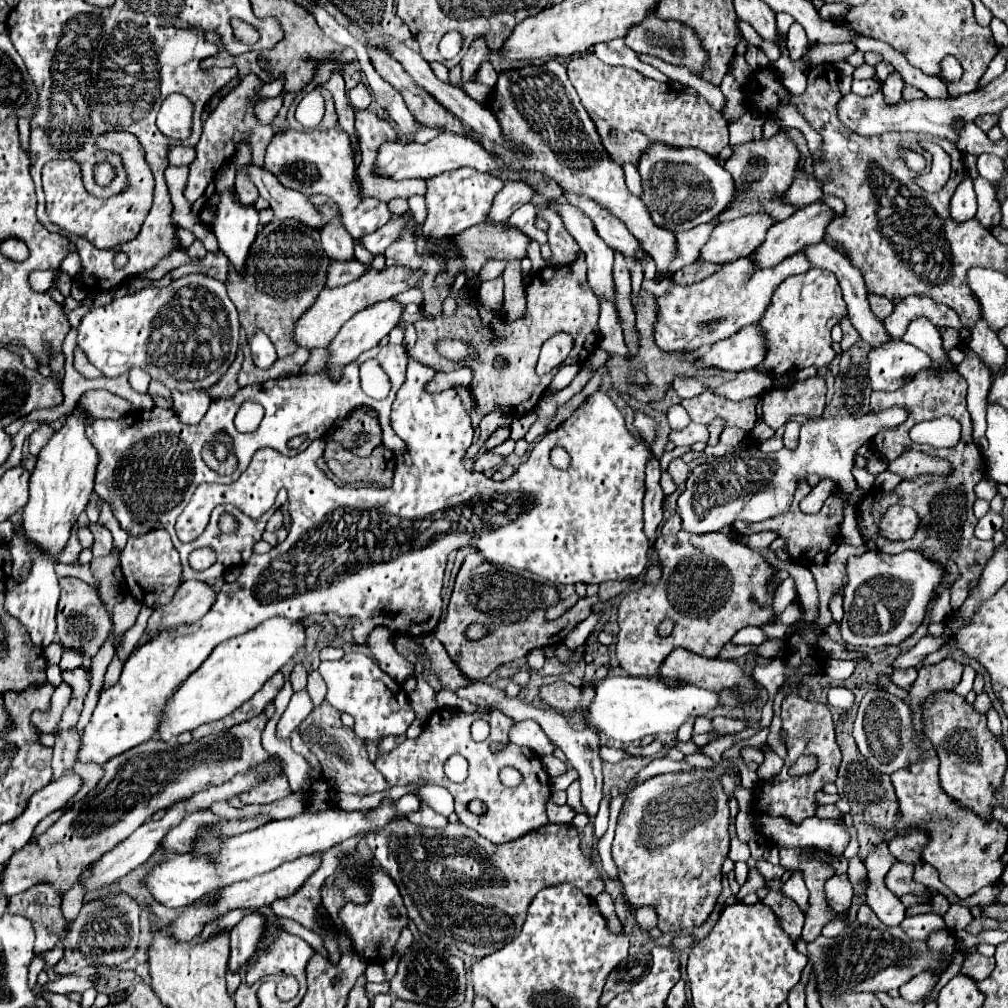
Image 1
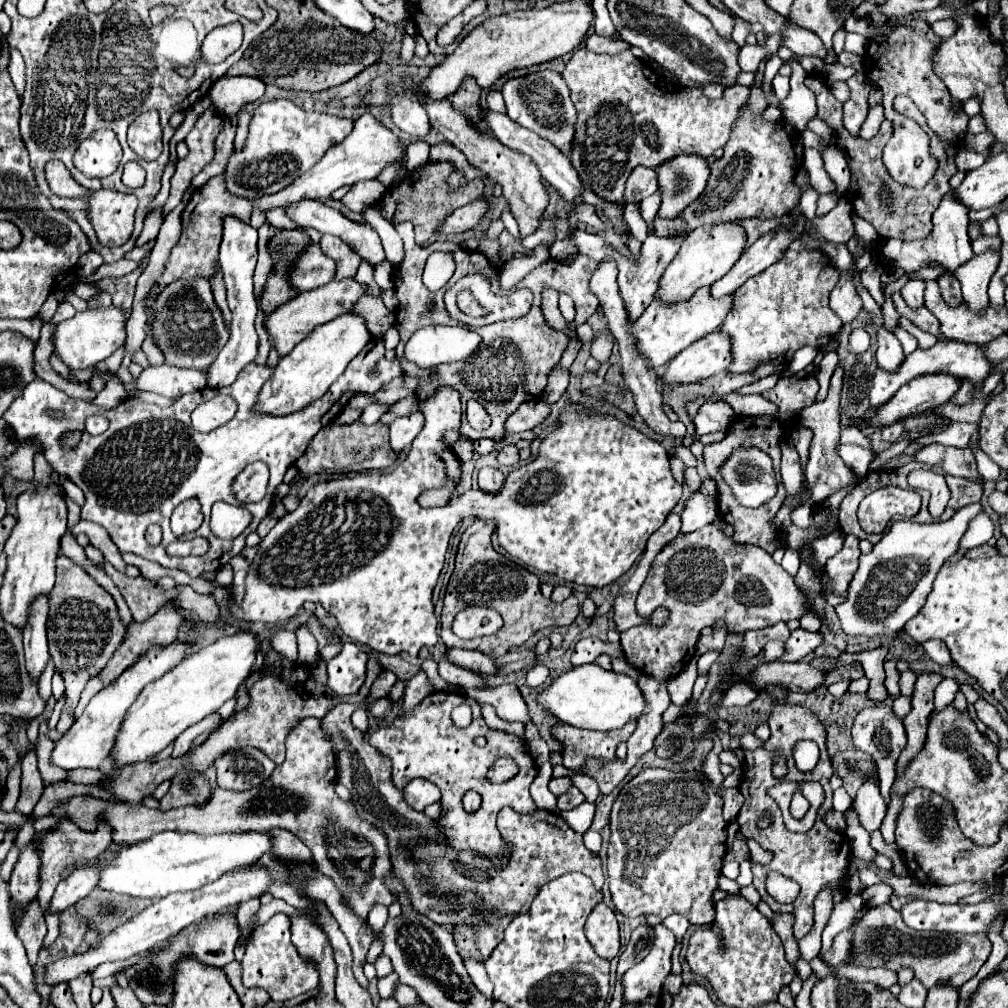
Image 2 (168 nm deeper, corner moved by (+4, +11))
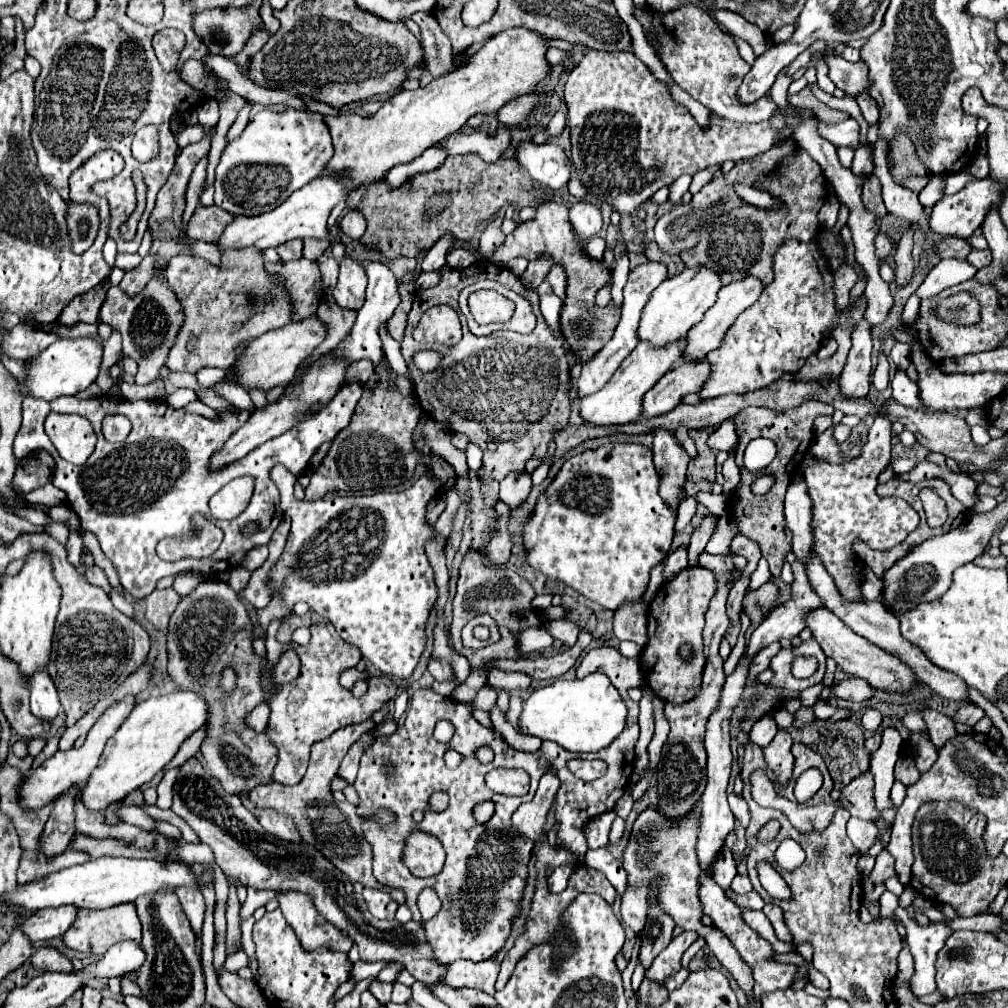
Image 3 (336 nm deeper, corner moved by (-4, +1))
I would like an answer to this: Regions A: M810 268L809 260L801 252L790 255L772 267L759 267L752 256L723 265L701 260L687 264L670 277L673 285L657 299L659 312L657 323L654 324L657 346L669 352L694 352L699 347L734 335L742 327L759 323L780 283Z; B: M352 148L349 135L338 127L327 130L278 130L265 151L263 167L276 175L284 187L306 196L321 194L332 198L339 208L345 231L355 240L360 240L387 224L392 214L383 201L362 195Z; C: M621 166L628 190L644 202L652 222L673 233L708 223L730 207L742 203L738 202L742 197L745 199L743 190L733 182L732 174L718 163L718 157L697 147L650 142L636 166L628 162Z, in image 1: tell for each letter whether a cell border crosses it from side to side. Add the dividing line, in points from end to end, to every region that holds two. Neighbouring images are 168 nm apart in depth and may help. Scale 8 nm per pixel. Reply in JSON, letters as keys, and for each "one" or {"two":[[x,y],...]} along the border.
{"A":{"two":[[722,265],[701,280],[689,284],[674,283]]},"B":"one","C":{"two":[[636,166],[641,187],[639,198]]}}

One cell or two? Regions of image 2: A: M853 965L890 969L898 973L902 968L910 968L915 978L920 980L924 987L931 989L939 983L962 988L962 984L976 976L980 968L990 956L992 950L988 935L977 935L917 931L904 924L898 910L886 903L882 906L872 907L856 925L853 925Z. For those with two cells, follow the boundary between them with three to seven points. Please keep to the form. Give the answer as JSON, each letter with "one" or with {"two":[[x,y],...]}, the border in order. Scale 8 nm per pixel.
{"A":"one"}

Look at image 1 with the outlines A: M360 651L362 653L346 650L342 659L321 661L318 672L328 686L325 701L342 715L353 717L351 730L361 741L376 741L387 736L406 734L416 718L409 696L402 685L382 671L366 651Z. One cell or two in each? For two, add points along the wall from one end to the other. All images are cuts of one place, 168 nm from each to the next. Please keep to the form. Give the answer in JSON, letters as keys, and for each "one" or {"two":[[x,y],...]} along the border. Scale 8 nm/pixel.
{"A":"one"}

